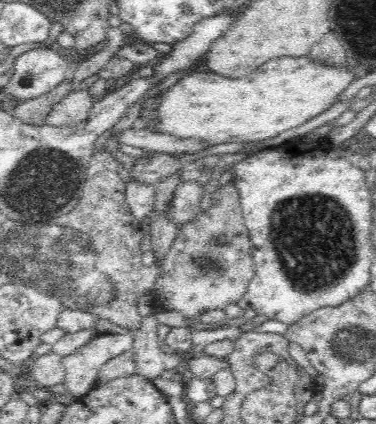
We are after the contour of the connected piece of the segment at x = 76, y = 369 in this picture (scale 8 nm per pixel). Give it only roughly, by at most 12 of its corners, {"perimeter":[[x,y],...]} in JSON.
{"perimeter":[[134,332],[101,333],[64,357],[63,385],[78,399],[102,367],[133,349]]}

